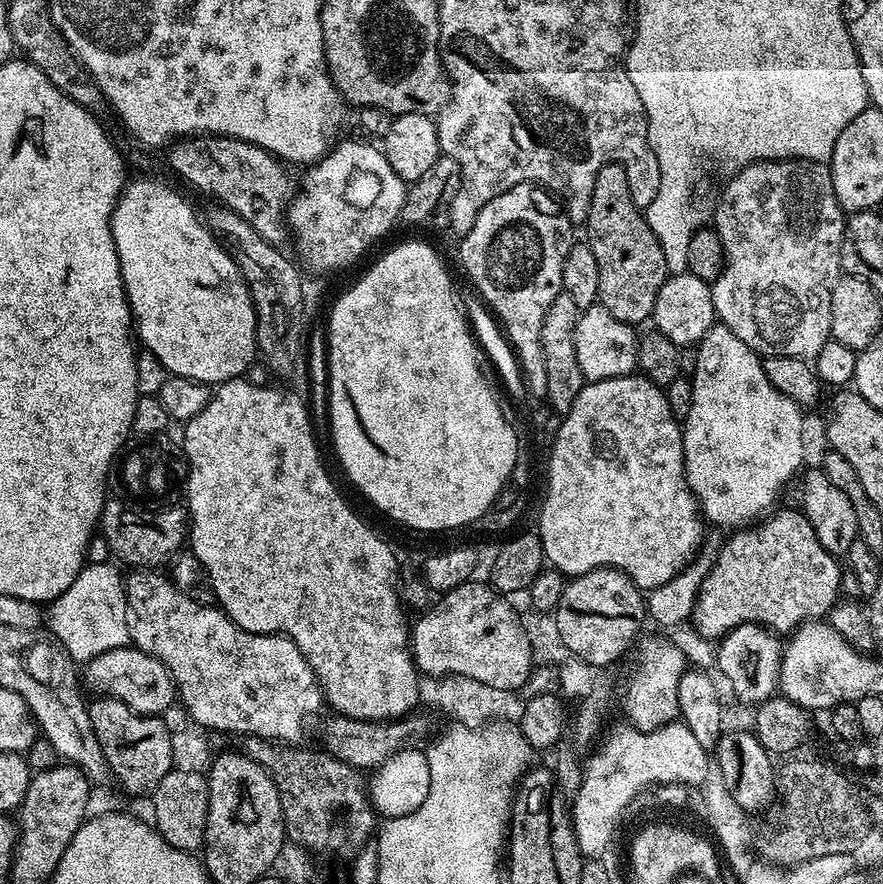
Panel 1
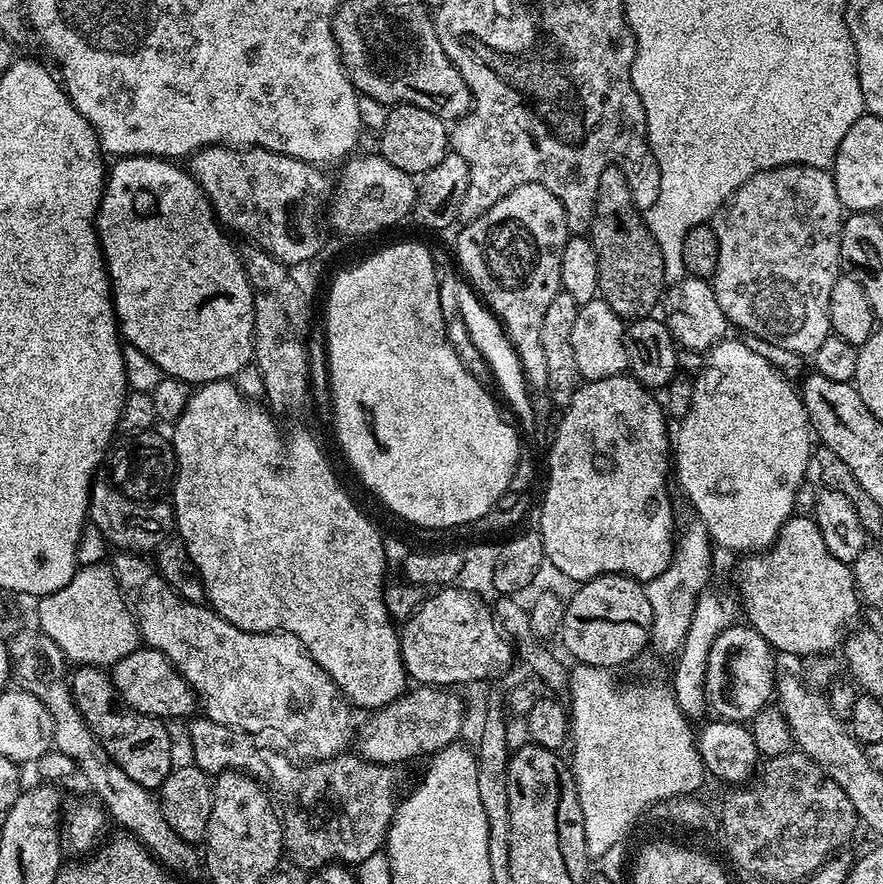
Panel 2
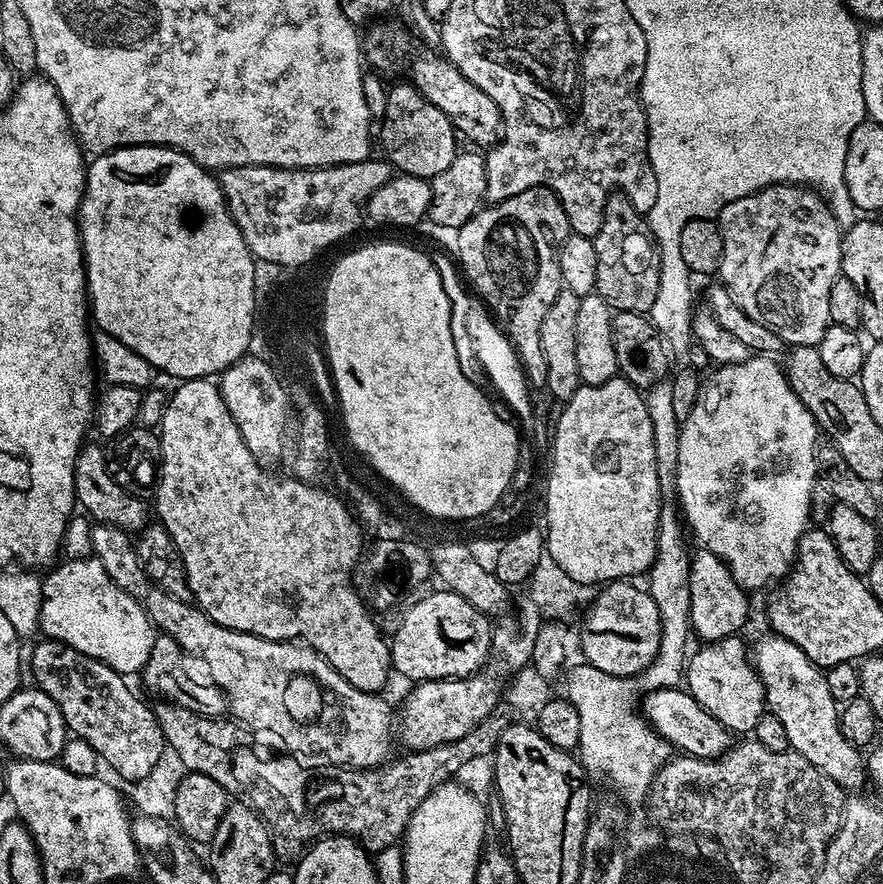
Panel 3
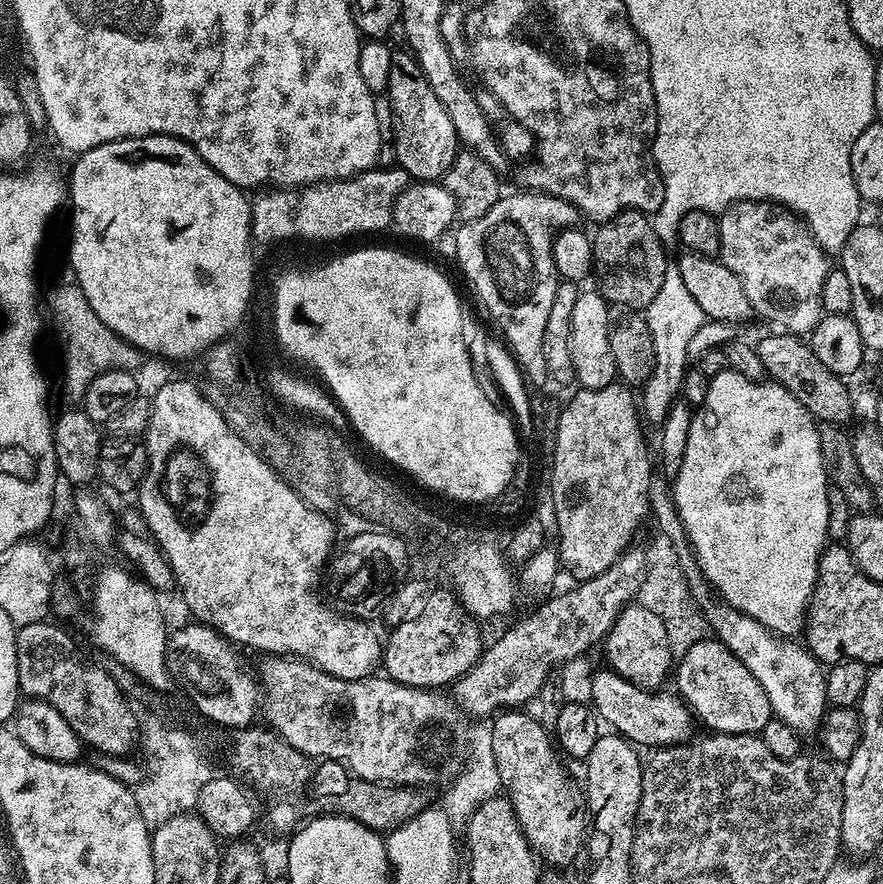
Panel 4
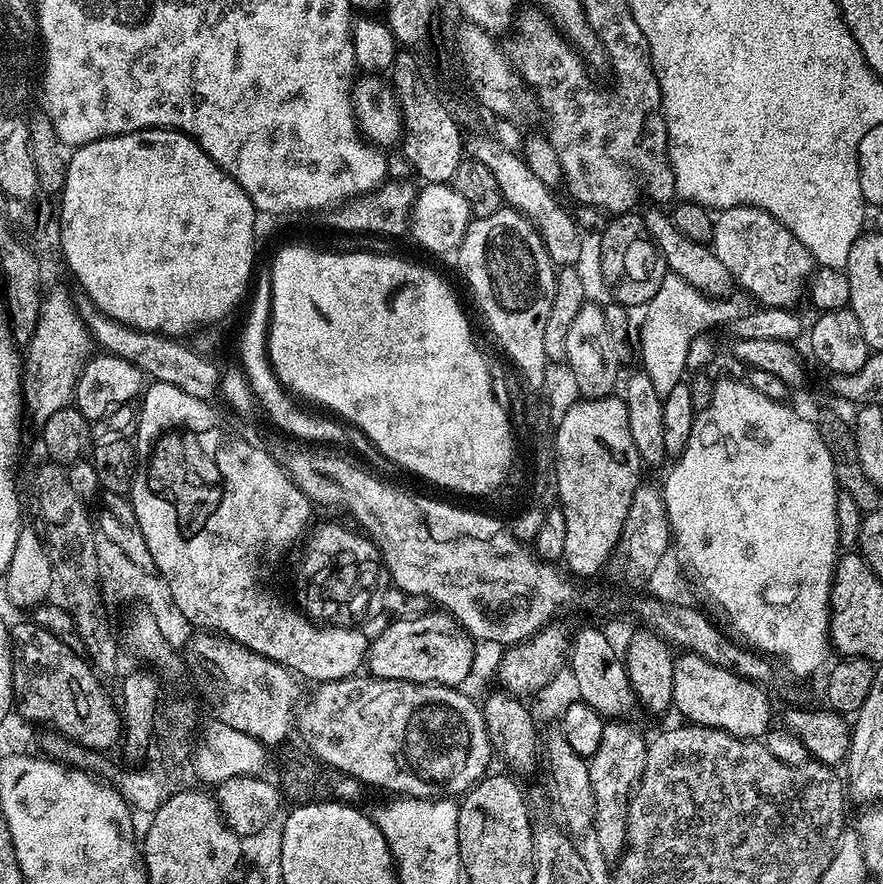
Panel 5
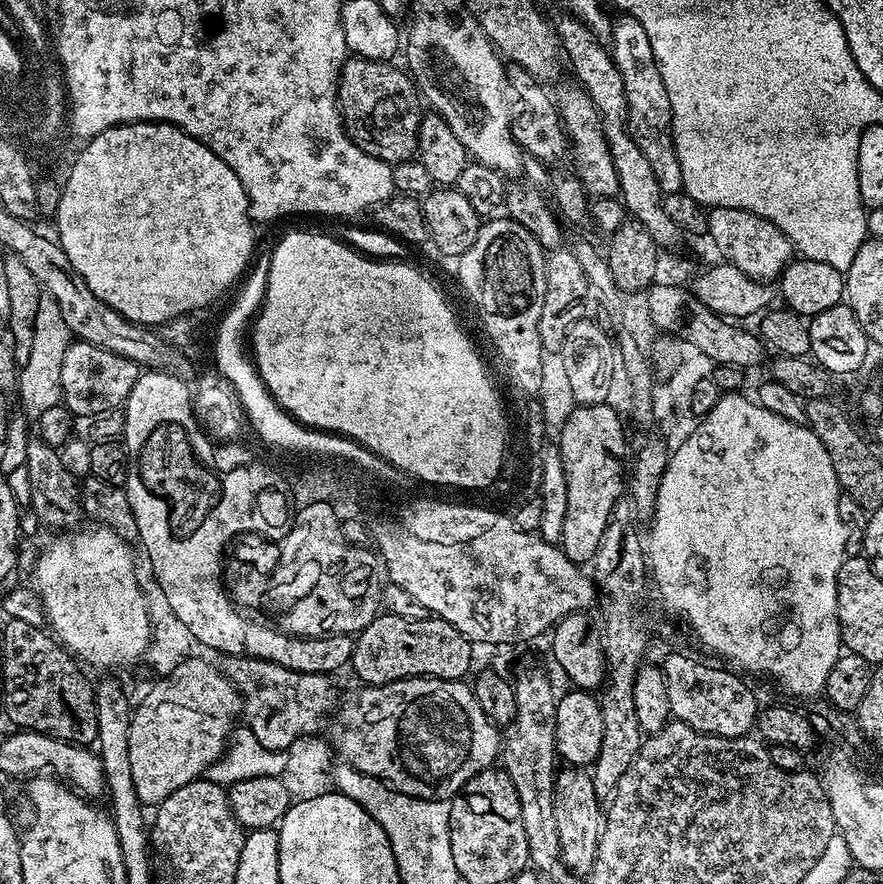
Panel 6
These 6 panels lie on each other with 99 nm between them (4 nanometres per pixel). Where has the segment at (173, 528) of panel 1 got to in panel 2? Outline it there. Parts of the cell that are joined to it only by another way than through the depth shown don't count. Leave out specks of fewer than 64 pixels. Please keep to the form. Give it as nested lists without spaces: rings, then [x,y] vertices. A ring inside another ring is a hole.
[[[103,478],[97,479],[92,486],[88,499],[89,521],[120,552],[133,554],[152,554],[169,539],[174,528],[174,513],[168,502],[141,502],[133,498],[127,491],[119,492]]]

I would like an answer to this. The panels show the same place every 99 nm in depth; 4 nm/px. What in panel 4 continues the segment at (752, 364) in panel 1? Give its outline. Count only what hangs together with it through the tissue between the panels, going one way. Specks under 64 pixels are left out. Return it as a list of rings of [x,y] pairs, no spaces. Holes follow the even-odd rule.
[[[731,370],[719,372],[711,377],[706,390],[706,398],[695,409],[690,422],[689,438],[686,441],[685,457],[682,468],[674,483],[676,489],[676,512],[684,523],[684,532],[687,543],[690,545],[704,577],[708,583],[722,597],[723,603],[734,606],[739,612],[745,612],[750,618],[762,622],[771,632],[785,638],[795,637],[796,631],[803,629],[806,624],[808,602],[812,599],[812,591],[816,585],[816,571],[820,565],[820,553],[826,547],[828,540],[828,527],[826,526],[826,502],[830,481],[824,463],[822,462],[822,450],[818,442],[818,424],[811,414],[780,384],[771,379],[751,380],[742,378],[742,374]]]

